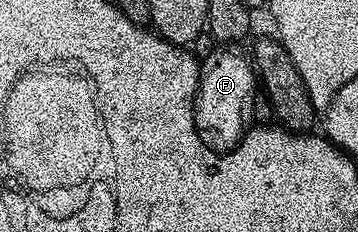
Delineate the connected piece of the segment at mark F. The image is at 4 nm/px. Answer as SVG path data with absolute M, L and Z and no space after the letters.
M214 51L204 58L200 71L201 82L197 84L197 102L193 105L197 134L214 153L228 153L240 145L247 132L245 120L250 120L253 97L259 89L257 74L248 56L240 57L237 53L220 51Z

